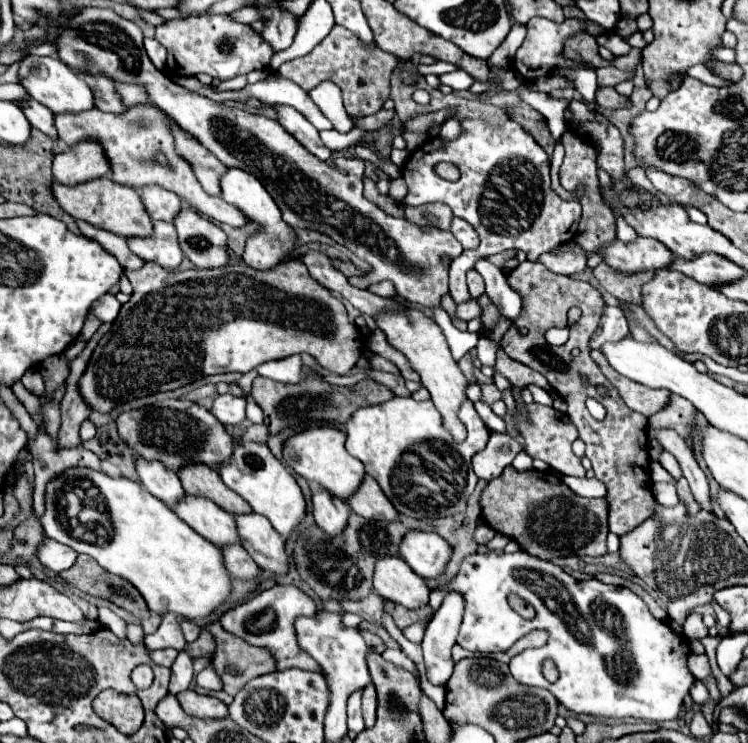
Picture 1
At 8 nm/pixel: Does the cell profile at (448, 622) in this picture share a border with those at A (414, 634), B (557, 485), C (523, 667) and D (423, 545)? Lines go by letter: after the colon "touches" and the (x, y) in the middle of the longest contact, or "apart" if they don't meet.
A: touches (423, 635)
B: apart
C: touches (463, 612)
D: apart

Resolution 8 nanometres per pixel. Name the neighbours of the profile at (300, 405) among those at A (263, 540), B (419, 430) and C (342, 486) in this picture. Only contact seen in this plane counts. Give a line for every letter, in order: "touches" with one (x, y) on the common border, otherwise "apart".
A: apart
B: touches (365, 406)
C: touches (322, 425)

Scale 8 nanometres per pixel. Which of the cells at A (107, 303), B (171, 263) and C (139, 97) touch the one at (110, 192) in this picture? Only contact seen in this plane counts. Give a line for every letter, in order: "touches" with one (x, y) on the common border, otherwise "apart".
A: apart
B: touches (144, 237)
C: apart

